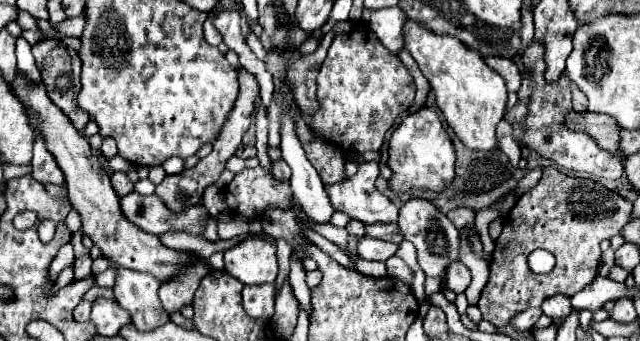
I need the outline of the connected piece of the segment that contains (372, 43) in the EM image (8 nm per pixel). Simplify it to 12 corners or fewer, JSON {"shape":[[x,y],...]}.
{"shape":[[345,21],[303,119],[351,153],[379,151],[415,81],[363,21]]}

